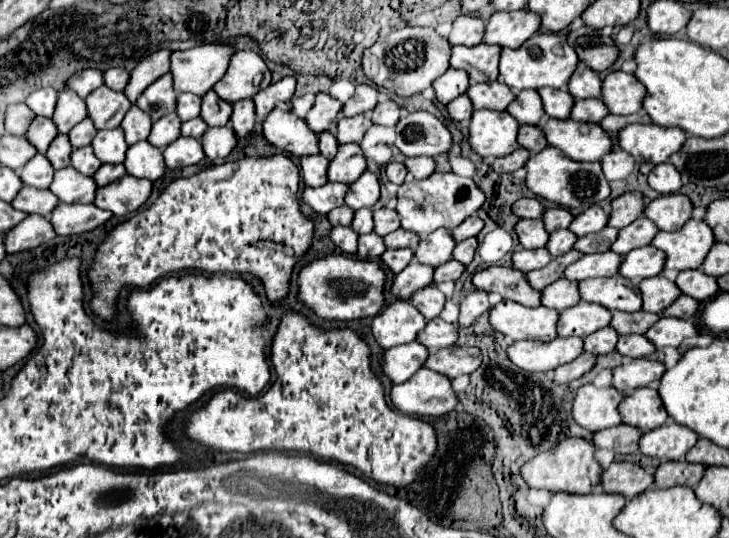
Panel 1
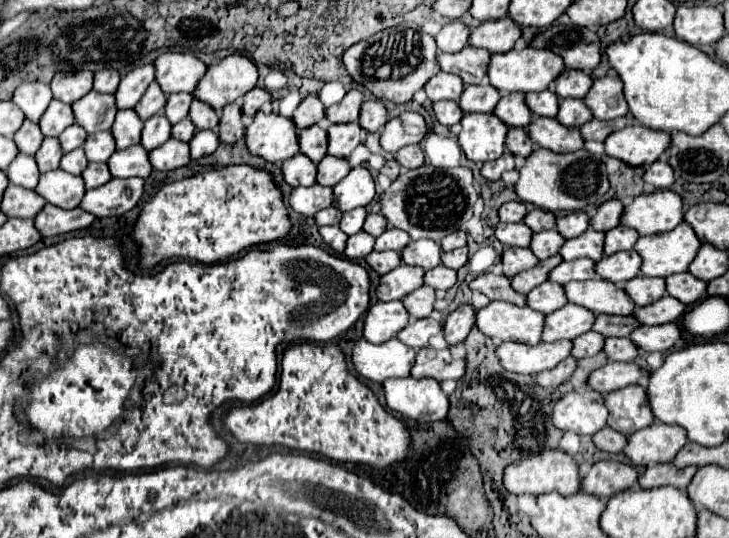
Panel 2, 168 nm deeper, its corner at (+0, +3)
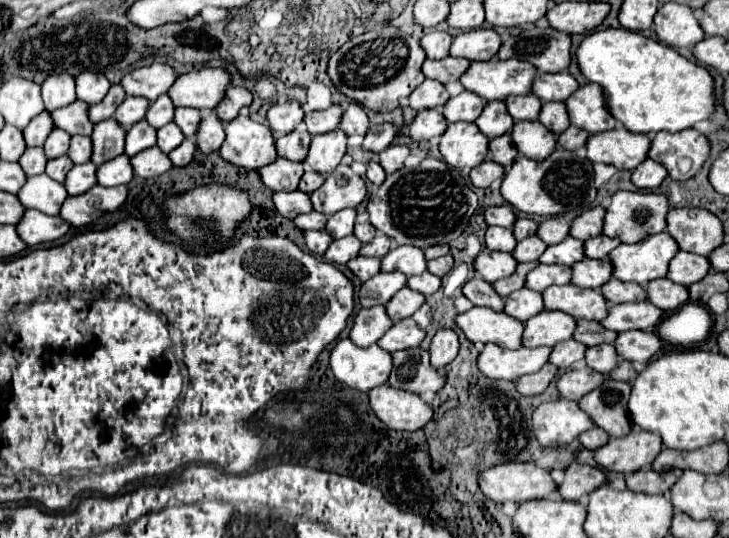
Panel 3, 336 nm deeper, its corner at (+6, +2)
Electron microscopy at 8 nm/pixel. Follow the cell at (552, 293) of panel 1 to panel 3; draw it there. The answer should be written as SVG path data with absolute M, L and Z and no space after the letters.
M522 288L514 294L510 294L506 298L506 314L526 322L528 318L536 316L538 312L544 310L544 300L542 300L542 292L534 292L530 288Z

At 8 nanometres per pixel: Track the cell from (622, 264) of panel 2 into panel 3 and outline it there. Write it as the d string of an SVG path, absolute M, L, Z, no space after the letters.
M586 258L582 262L576 262L572 270L574 270L572 284L582 286L582 288L600 288L612 278L614 266L610 264L610 258L602 258L602 260Z

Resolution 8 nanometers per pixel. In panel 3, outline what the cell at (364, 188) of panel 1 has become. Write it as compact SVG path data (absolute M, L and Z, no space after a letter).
M340 164L326 182L310 194L314 210L332 216L344 208L356 208L366 196L364 180L352 172L350 166Z

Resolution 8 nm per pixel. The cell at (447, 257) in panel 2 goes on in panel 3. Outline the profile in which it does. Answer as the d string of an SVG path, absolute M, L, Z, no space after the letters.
M446 254L446 256L430 260L428 262L428 272L432 272L432 274L442 278L442 276L446 276L452 270L452 266L454 266L454 258L452 258L452 254Z

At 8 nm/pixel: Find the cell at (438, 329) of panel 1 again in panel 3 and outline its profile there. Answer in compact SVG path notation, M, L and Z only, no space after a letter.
M404 318L404 320L396 322L378 340L378 346L384 348L384 350L388 350L388 352L398 352L398 350L406 350L406 348L420 346L424 338L426 338L426 332L412 318Z

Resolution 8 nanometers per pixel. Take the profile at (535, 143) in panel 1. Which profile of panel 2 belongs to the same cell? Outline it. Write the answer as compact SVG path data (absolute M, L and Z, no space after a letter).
M512 127L512 129L508 129L506 149L508 149L512 155L516 155L516 157L528 157L528 155L534 151L534 145L532 145L526 129Z

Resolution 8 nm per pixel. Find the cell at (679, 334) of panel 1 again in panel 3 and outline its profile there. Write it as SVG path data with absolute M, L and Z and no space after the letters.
M628 330L616 338L614 346L624 360L648 362L662 348L662 340L652 330Z

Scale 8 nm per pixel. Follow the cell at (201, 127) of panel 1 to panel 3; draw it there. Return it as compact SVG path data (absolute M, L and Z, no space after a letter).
M170 122L158 130L158 148L166 154L170 154L174 148L178 148L182 144L182 140L184 140L184 134L182 134L182 130L178 130L178 126L174 122Z

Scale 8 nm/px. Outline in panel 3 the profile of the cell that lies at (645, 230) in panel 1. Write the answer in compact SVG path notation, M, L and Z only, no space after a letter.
M604 234L590 238L586 240L586 258L606 258L618 244L618 238L610 238Z

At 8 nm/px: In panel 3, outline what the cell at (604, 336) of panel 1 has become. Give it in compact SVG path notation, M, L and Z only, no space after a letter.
M566 340L566 342L560 342L558 346L554 346L552 354L550 354L550 362L556 364L558 368L568 368L572 366L574 362L582 360L586 356L586 344L582 342L576 342L576 340Z

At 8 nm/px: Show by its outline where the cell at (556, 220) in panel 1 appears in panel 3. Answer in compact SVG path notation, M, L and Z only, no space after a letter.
M518 218L518 220L514 222L514 236L516 236L518 242L524 240L526 236L536 234L536 230L538 230L538 224L536 224L532 218Z

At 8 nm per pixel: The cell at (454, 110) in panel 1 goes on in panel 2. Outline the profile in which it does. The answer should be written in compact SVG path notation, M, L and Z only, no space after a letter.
M438 101L434 103L434 115L436 115L436 121L444 127L452 127L454 123L458 123L462 119L462 111L458 107L458 103L454 101Z

